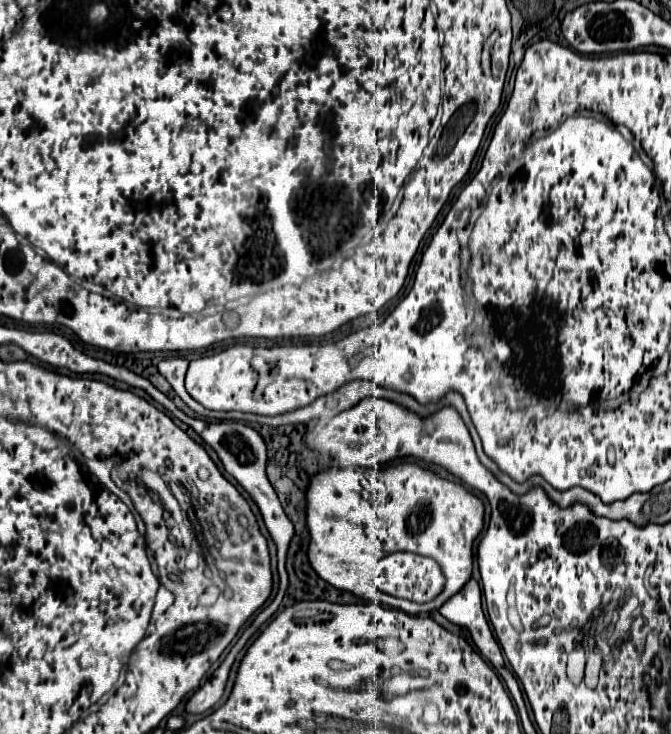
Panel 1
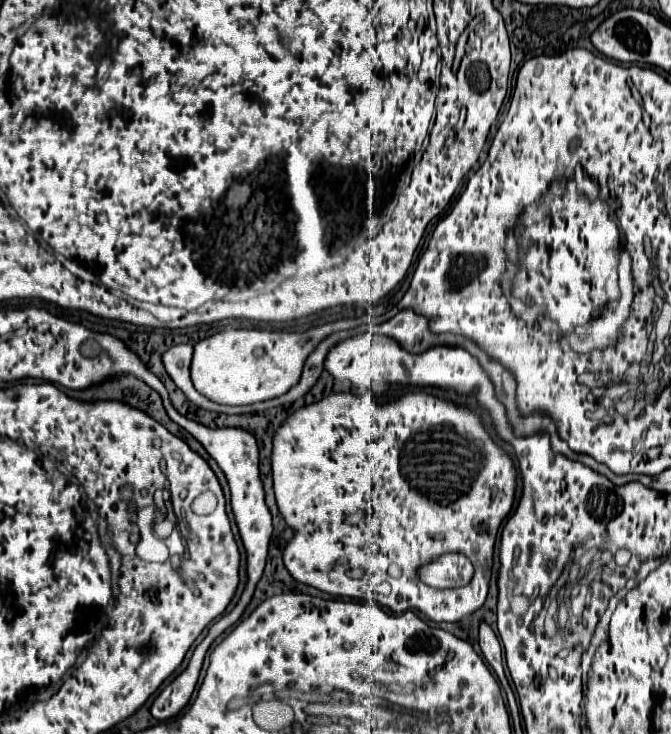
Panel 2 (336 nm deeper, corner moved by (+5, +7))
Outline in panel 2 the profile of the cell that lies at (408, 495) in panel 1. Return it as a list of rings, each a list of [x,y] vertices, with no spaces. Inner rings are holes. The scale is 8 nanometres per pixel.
[[[336,392],[330,394],[318,402],[312,402],[294,414],[290,414],[282,426],[274,432],[272,438],[272,482],[274,482],[274,494],[276,494],[276,506],[284,522],[294,530],[294,538],[284,546],[282,560],[290,576],[306,586],[318,588],[322,592],[335,597],[357,599],[365,602],[376,602],[380,606],[390,608],[396,614],[414,610],[418,614],[428,616],[432,622],[458,622],[464,616],[470,616],[482,604],[488,596],[488,582],[492,578],[492,566],[494,566],[494,546],[498,538],[498,530],[504,522],[504,518],[510,514],[514,496],[516,496],[516,468],[512,458],[496,446],[492,436],[482,424],[482,418],[476,408],[466,408],[460,404],[454,404],[444,398],[434,398],[428,392],[406,392],[396,400],[390,402],[378,402],[374,394],[358,396],[350,392]],[[444,552],[462,552],[468,556],[468,560],[474,566],[474,576],[464,588],[448,588],[448,590],[436,590],[436,588],[424,588],[426,584],[420,582],[418,568],[424,564],[430,564]]]

